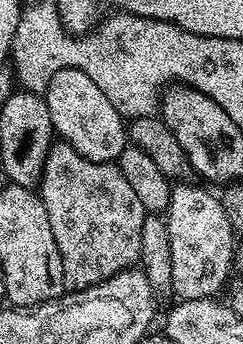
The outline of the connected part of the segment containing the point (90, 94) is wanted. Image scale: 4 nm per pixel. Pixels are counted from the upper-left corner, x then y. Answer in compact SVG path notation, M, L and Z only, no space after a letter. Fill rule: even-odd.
M62 68L51 77L50 83L45 89L44 98L49 108L53 132L61 140L74 147L86 159L95 162L119 160L122 151L128 144L127 124L117 108L110 102L110 99L107 99L106 95L95 86L94 79L90 79L90 75L86 75L84 71L80 71L78 68Z

